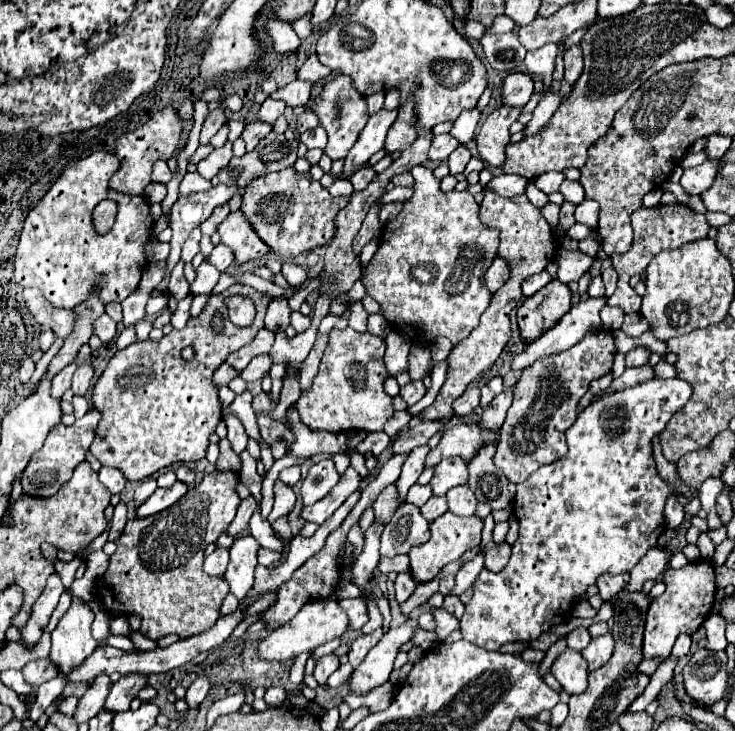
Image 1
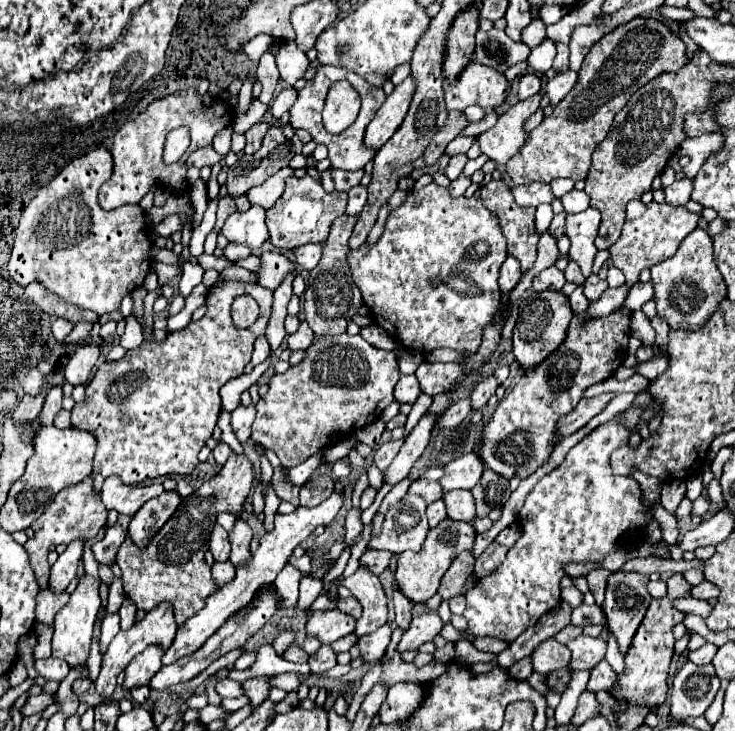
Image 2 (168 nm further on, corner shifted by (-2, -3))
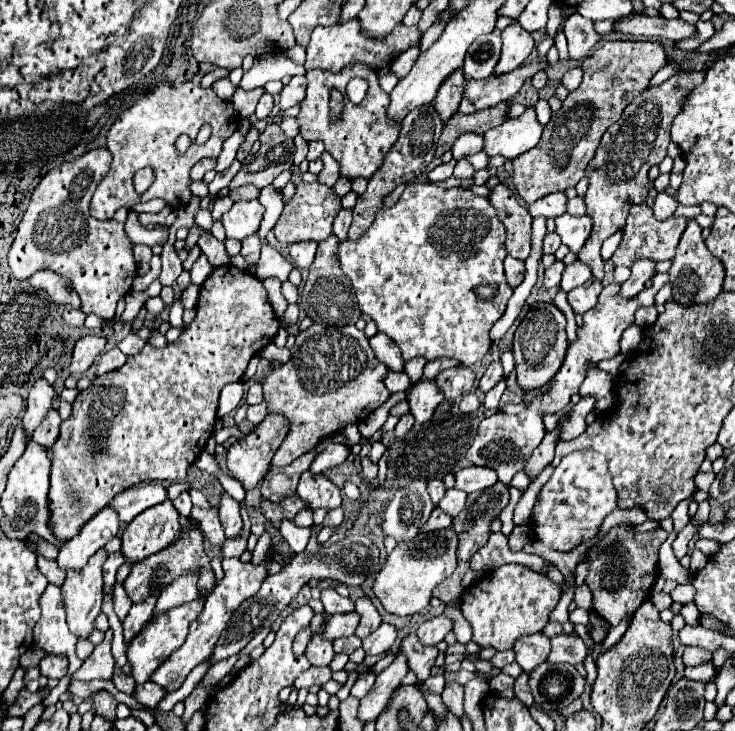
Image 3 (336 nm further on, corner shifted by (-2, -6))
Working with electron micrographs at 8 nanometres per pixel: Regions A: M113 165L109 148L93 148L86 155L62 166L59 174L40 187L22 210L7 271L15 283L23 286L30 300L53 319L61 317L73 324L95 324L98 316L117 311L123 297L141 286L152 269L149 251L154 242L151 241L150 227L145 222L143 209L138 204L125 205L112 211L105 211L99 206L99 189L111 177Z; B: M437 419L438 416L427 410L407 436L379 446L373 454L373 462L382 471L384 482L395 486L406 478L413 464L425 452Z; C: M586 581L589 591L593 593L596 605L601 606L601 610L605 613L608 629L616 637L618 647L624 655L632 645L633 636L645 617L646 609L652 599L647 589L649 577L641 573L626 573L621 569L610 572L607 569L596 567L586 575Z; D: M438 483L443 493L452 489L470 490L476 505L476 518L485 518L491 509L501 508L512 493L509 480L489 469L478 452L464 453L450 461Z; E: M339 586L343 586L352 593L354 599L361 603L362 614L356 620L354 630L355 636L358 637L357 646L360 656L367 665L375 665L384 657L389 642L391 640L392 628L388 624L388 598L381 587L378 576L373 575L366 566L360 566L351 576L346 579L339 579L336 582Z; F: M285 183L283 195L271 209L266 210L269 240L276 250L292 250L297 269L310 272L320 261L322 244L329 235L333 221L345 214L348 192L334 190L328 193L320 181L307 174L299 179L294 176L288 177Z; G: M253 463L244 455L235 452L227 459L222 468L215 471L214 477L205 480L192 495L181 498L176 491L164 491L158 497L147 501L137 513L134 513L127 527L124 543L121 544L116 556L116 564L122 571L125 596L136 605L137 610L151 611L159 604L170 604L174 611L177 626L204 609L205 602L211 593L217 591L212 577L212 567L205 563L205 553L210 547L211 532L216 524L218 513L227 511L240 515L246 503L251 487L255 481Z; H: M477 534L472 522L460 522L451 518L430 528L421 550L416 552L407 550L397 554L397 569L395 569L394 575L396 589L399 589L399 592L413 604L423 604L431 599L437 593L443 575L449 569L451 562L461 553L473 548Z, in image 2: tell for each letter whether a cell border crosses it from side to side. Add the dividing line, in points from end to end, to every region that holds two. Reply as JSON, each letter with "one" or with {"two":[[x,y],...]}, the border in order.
{"A":{"two":[[24,288],[33,280],[38,280],[47,289],[64,300],[90,309],[98,315]]},"B":{"two":[[407,436],[392,461],[382,472]]},"C":{"two":[[611,572],[607,577],[601,605]]},"D":{"two":[[484,464],[480,478],[469,489]]},"E":{"two":[[387,623],[385,622],[358,638]]},"F":{"two":[[321,244],[308,242],[291,249]]},"G":{"two":[[182,498],[171,513],[171,516],[145,546],[138,546],[128,536]]},"H":"one"}

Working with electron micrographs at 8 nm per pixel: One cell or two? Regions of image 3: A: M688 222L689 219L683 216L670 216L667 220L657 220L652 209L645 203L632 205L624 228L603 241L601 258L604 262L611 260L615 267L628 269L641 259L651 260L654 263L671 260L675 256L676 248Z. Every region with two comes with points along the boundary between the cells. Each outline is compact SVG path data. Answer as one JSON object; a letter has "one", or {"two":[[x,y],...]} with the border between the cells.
{"A":{"two":[[623,229],[620,241],[610,259]]}}

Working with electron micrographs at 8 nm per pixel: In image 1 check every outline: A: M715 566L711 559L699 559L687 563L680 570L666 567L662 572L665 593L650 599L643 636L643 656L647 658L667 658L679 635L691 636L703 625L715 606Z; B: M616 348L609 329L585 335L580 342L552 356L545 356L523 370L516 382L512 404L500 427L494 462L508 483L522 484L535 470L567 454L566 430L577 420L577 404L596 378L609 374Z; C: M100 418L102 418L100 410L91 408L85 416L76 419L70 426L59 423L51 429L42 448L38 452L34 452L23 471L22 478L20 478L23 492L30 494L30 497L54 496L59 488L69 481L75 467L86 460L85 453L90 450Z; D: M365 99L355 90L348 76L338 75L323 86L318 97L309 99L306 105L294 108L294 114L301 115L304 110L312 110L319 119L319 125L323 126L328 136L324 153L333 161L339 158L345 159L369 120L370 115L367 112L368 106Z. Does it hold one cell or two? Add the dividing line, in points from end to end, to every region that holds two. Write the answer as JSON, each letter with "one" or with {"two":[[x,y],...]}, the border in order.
{"A":"one","B":"one","C":"one","D":"one"}

